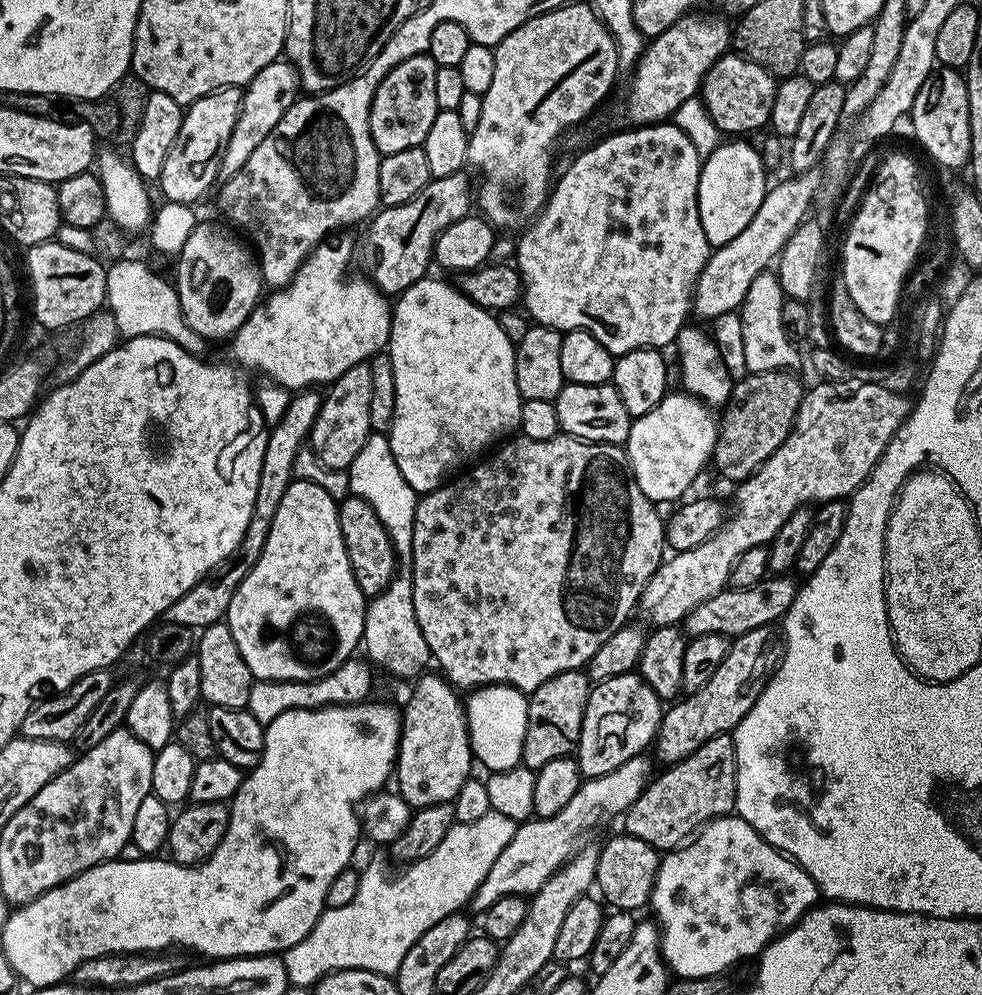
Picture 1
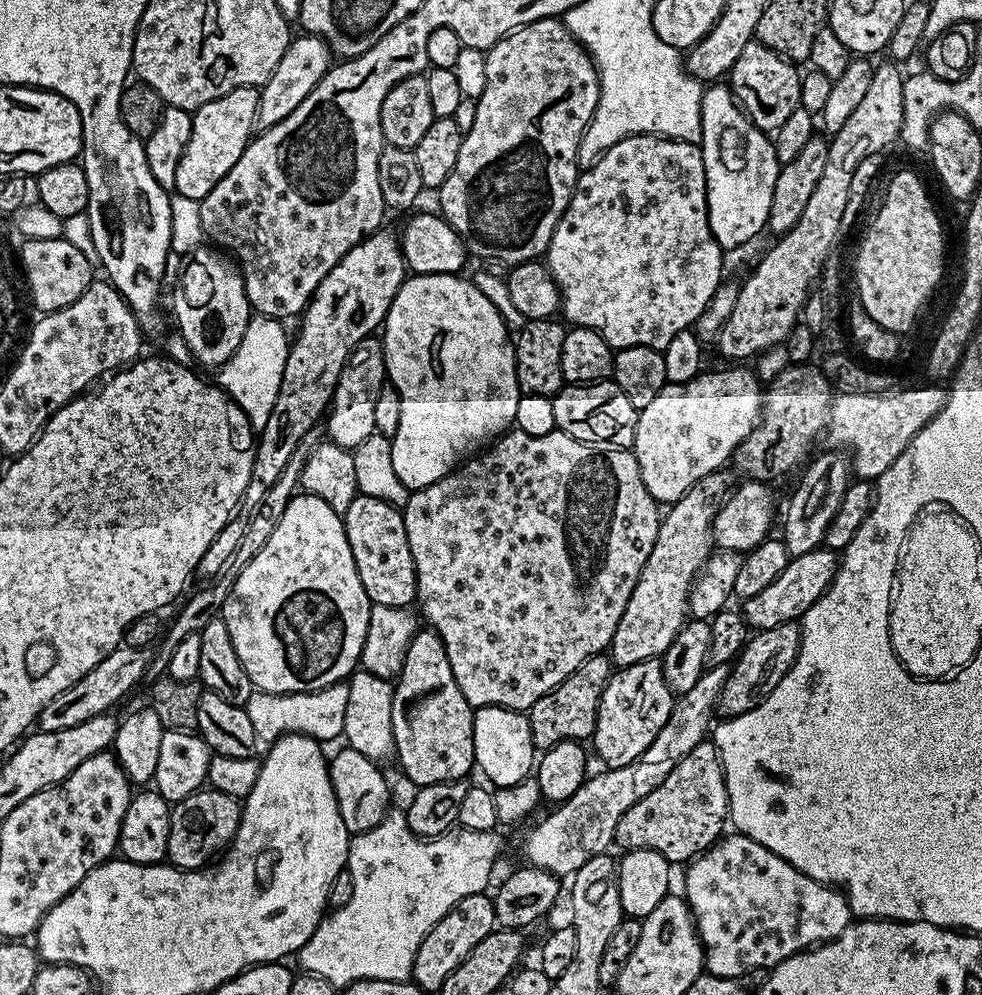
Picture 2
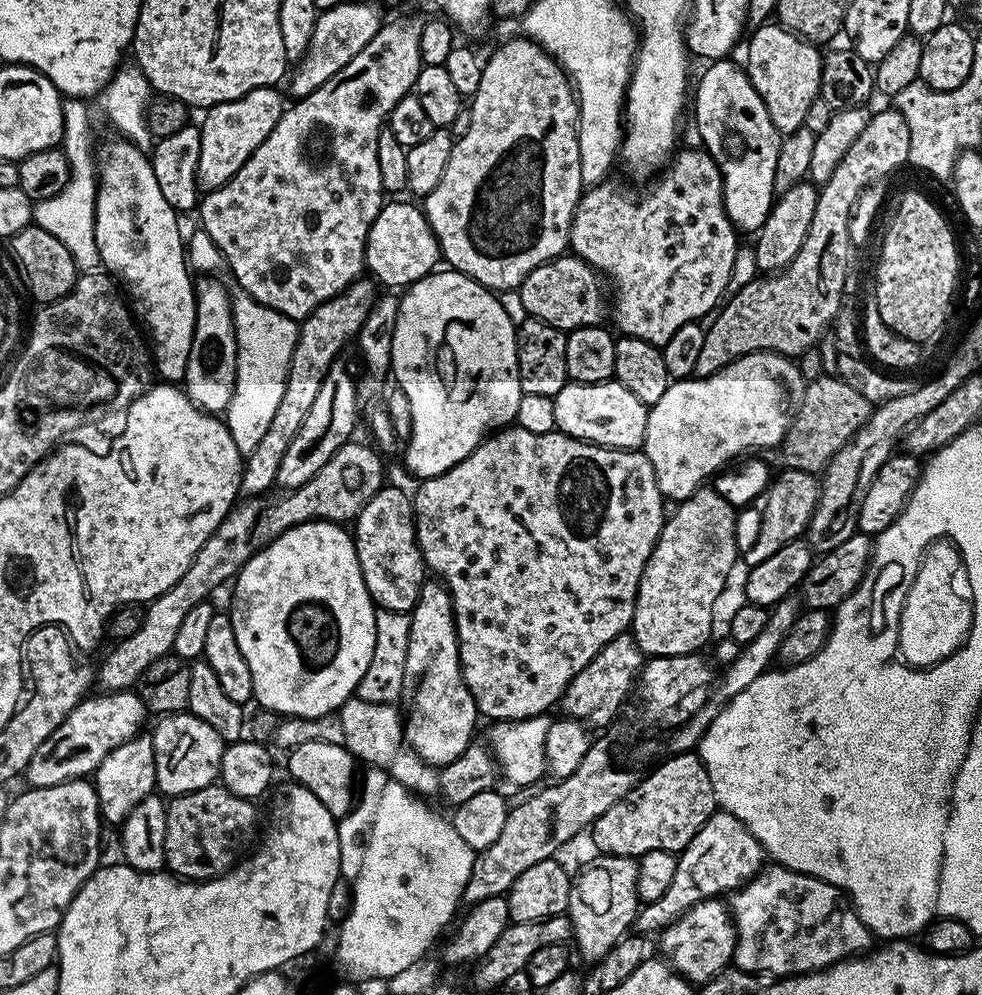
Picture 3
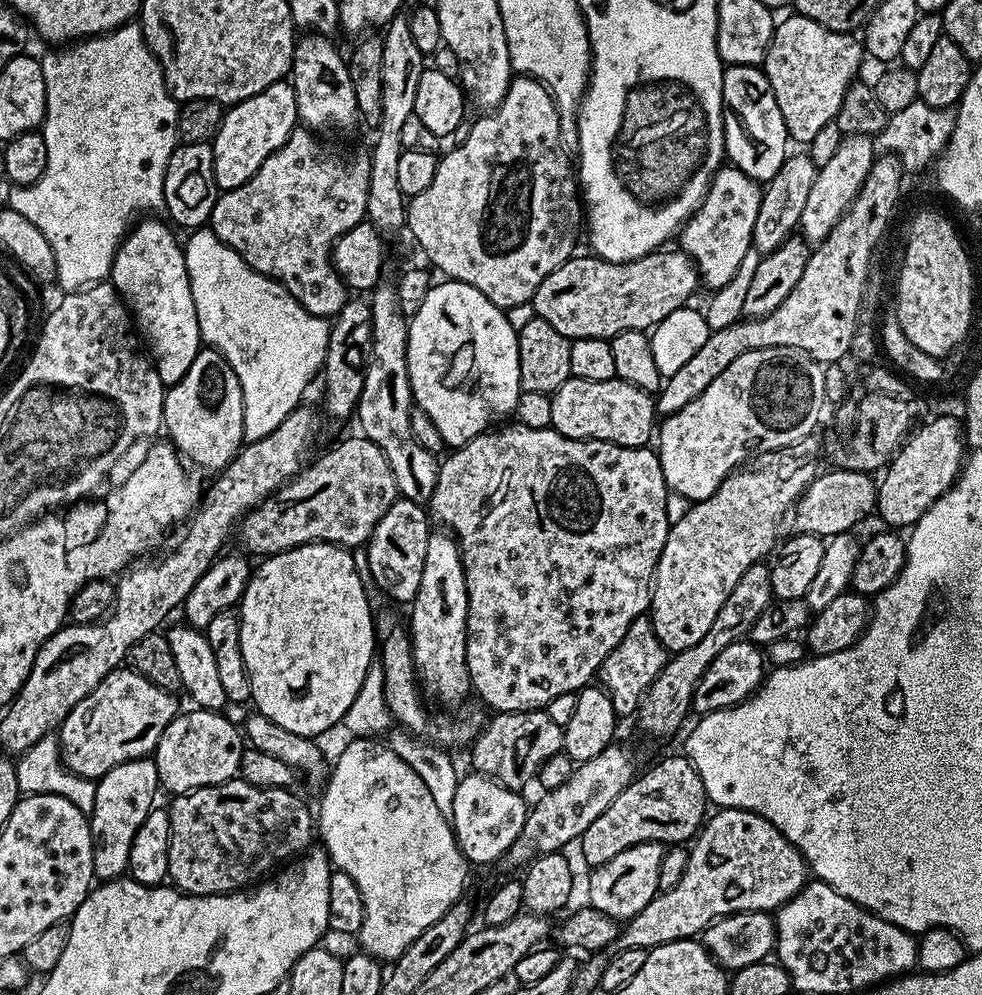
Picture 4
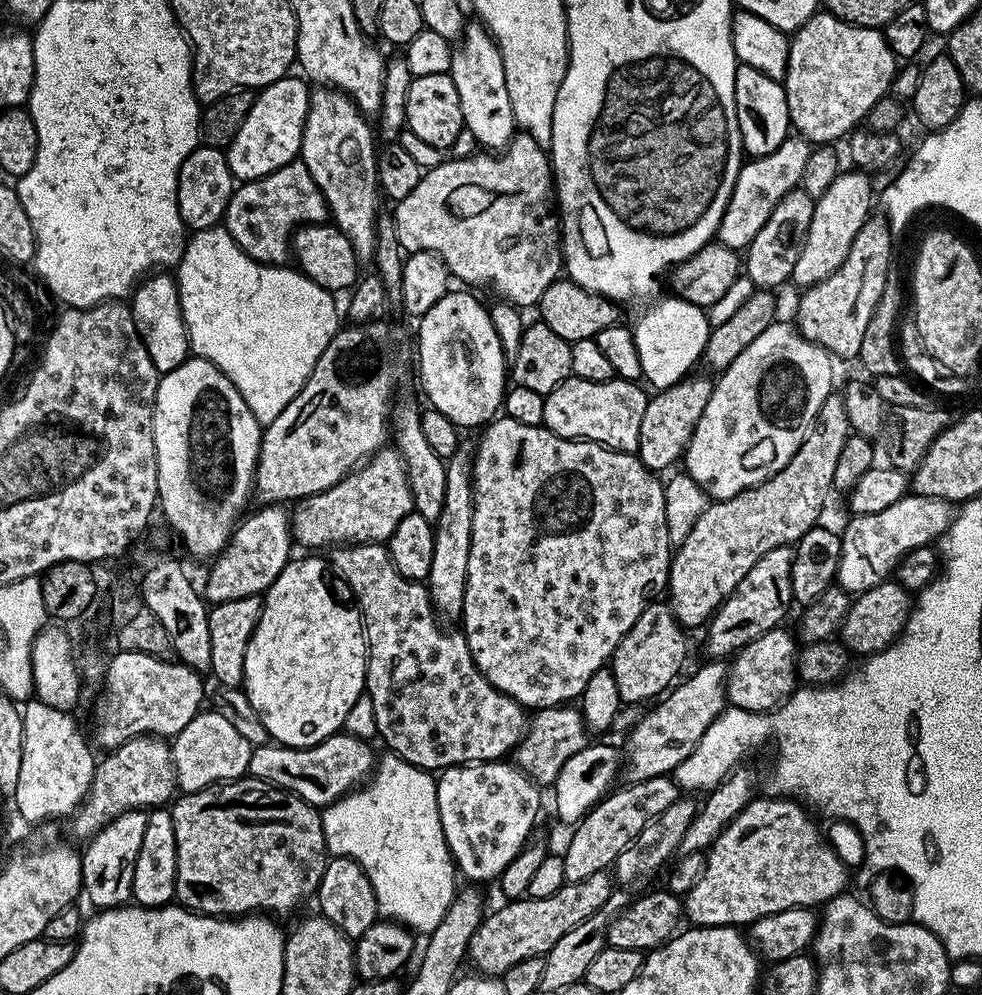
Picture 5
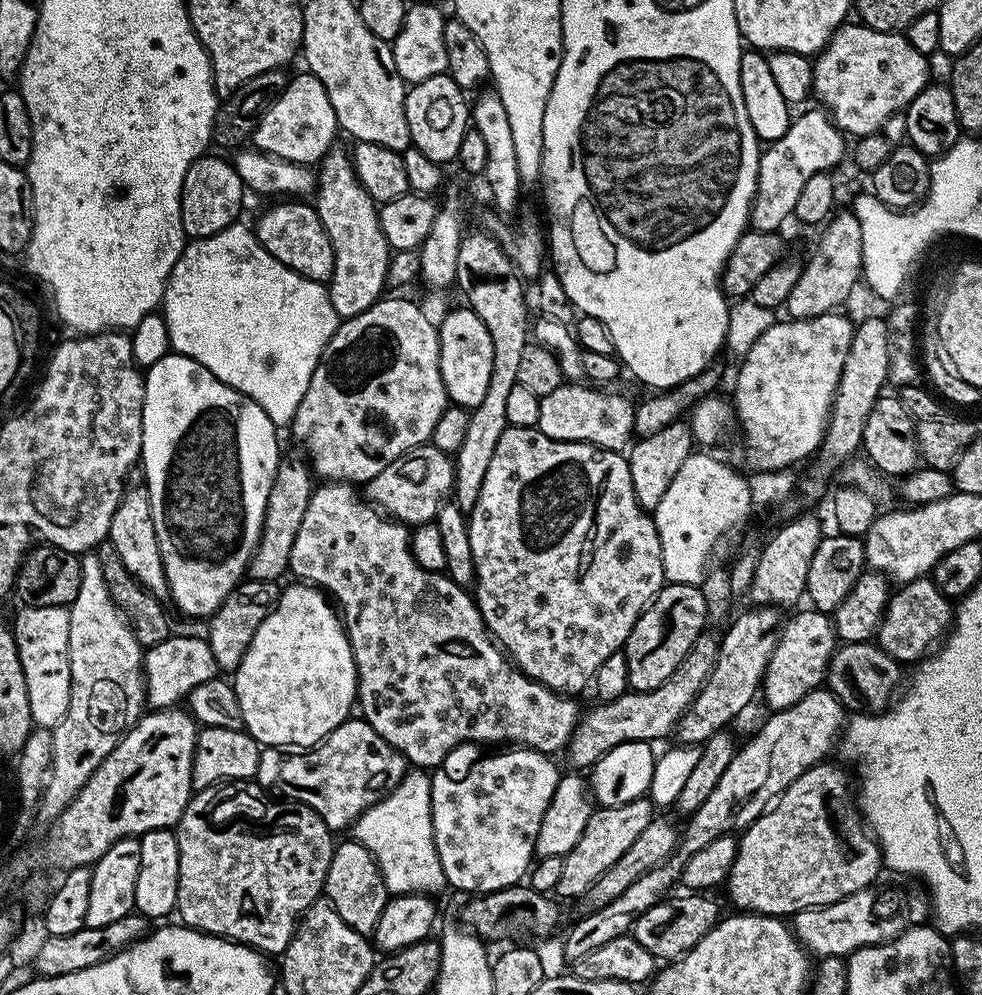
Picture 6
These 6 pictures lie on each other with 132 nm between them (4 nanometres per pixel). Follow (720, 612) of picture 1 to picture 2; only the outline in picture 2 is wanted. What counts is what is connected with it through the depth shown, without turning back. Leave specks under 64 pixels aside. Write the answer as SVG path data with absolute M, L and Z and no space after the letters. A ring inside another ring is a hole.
M823 546L810 550L810 554L791 557L786 570L782 570L782 574L778 574L778 578L774 578L774 582L770 582L766 590L754 594L754 598L743 601L742 611L745 620L756 630L773 628L791 620L799 621L806 614L806 610L810 610L810 606L814 606L814 602L818 602L818 598L826 594L836 573L837 563L837 553Z

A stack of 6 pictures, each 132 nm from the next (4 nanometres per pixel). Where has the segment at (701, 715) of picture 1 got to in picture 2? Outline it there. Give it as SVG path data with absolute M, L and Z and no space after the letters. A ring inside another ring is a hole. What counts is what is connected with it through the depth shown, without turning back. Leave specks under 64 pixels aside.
M791 620L773 628L757 631L744 645L734 661L734 667L729 671L724 689L720 691L719 715L731 718L754 710L754 706L764 701L772 693L774 686L782 682L799 653L800 625L797 621Z

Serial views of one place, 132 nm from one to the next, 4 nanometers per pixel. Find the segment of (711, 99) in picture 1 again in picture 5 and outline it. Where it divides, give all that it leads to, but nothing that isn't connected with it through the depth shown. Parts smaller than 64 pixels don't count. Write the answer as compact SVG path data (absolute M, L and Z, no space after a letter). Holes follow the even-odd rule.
M817 10L810 19L801 26L798 31L791 33L788 42L788 61L786 62L786 74L782 81L784 85L784 93L786 94L786 106L788 107L788 118L791 127L795 129L799 135L805 140L816 146L828 146L832 140L843 141L867 117L869 110L874 107L880 100L885 99L889 95L892 79L898 71L898 57L890 50L890 46L886 42L883 31L879 28L863 28L857 24L848 24L845 20L840 20L833 12L827 10Z

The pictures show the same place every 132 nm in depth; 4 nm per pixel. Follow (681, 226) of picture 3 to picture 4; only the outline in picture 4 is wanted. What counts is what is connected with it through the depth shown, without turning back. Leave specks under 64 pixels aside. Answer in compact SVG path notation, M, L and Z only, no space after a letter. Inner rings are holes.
M722 166L712 177L704 200L689 216L678 233L679 247L695 262L703 287L715 290L726 286L738 270L746 250L752 247L754 218L758 218L758 206L762 188L742 170Z

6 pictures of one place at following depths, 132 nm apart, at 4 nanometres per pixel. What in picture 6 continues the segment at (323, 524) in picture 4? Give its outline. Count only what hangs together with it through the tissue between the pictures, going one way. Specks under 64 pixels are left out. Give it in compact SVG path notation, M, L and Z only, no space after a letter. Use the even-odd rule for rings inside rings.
M429 442L419 444L417 448L406 450L406 454L394 458L394 462L390 462L382 474L370 478L363 485L362 492L381 512L405 526L431 524L438 510L449 499L455 479L453 457Z

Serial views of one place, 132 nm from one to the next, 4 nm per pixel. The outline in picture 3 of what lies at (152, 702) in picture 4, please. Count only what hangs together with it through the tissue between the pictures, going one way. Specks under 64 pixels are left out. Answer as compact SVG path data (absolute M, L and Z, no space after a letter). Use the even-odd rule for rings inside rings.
M135 691L104 692L99 695L94 698L88 696L81 700L74 711L63 720L62 725L58 726L54 734L38 748L37 753L30 760L30 766L24 775L25 779L29 780L27 783L31 787L45 788L48 785L58 785L68 779L87 777L95 773L98 765L101 764L103 758L110 754L110 751L116 749L122 742L141 735L143 728L140 727L144 724L146 709Z

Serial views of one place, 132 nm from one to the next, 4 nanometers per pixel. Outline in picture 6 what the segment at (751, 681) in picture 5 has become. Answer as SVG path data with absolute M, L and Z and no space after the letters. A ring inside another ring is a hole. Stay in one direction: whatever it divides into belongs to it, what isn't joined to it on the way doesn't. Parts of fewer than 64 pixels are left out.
M815 610L800 612L797 616L787 617L780 629L780 638L774 654L766 666L762 685L762 700L769 704L772 712L781 712L809 696L815 688L825 683L828 663L838 647L836 632L832 621L825 613Z

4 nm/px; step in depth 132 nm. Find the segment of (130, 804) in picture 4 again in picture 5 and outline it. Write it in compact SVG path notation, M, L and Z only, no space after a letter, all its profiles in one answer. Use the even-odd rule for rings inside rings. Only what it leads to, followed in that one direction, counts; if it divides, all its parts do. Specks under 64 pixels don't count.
M135 810L118 814L102 830L87 841L82 862L82 892L93 904L93 909L122 908L132 900L134 886L134 862L138 862L138 850L142 850L142 838L146 831L148 812Z

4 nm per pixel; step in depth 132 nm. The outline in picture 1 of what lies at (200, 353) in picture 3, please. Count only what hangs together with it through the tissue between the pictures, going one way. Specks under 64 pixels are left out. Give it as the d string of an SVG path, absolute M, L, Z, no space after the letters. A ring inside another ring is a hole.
M200 222L175 261L174 287L182 314L190 329L207 342L231 338L262 299L260 266L255 255L245 248L230 233Z

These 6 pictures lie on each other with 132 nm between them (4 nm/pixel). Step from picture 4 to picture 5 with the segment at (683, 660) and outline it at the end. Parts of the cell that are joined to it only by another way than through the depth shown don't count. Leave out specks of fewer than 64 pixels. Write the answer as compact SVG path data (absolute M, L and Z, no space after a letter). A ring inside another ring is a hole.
M783 544L774 550L766 550L732 593L724 599L723 604L716 609L711 620L706 625L708 637L704 640L704 648L709 657L731 657L733 653L745 648L754 638L766 634L771 628L781 627L785 623L784 615L788 607L793 607L792 599L792 567L794 566L794 551L789 545Z

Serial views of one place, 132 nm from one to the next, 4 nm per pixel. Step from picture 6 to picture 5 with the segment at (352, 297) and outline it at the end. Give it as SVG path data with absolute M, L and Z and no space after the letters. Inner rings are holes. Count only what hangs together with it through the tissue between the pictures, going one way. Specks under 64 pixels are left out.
M313 87L308 97L308 114L299 155L328 203L331 223L350 238L350 246L354 246L354 254L360 262L375 257L376 222L382 201L380 182L376 179L378 140L373 125L371 128L364 120L367 120L365 113L340 89Z

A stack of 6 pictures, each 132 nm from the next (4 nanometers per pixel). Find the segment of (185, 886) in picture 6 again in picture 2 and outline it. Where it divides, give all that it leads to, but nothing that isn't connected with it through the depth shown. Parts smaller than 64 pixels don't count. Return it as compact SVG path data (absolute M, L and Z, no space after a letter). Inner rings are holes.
M205 786L199 792L175 801L170 808L167 863L173 868L199 870L213 858L219 857L232 843L238 830L241 807L241 801L237 797L222 794L211 786Z

